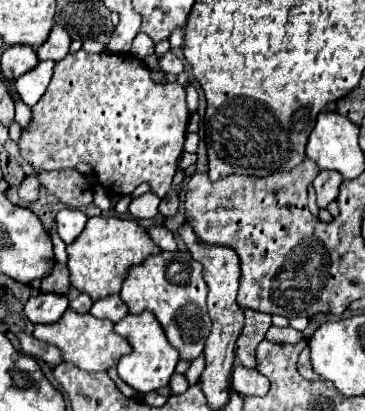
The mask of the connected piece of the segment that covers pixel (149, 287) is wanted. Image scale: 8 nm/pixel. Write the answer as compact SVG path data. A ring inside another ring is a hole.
M162 251L146 257L140 265L132 265L120 291L130 313L142 313L146 309L156 315L168 341L180 351L180 359L196 359L210 335L206 295L208 285L202 279L202 265L194 261L188 251Z

